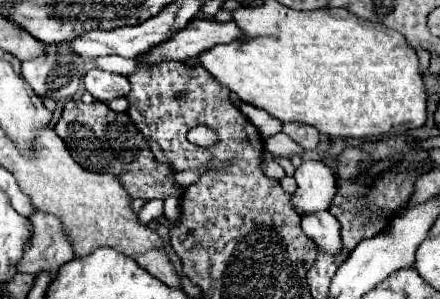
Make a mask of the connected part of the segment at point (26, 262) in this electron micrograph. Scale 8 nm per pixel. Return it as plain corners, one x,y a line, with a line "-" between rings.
35,211
31,215
31,235
27,239
17,273
41,273
45,269
59,269
71,261
73,249
61,229
61,221
55,215

